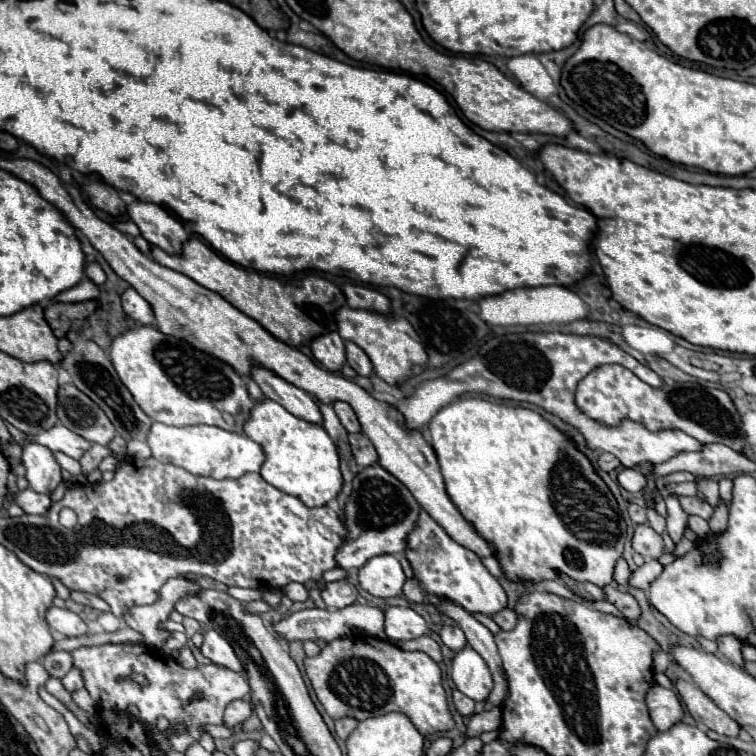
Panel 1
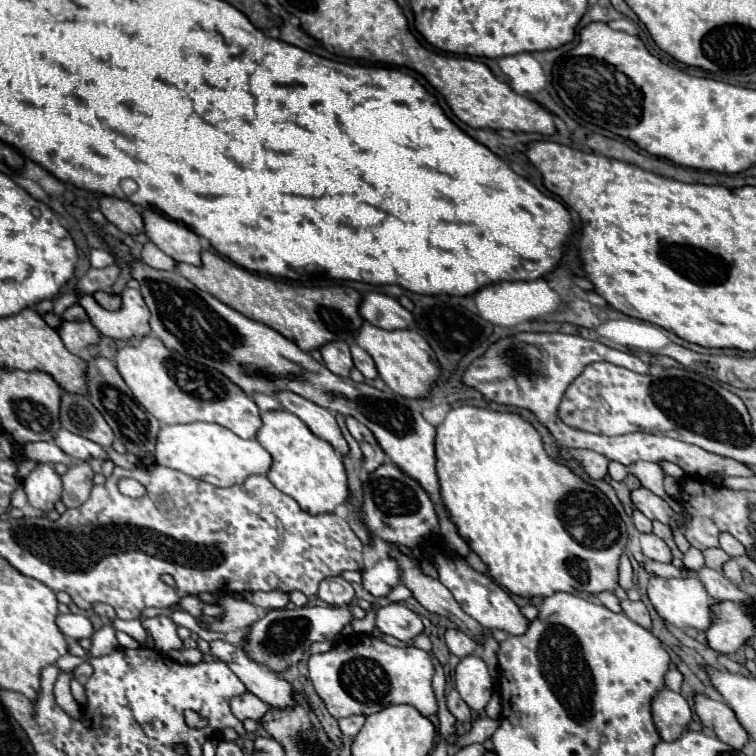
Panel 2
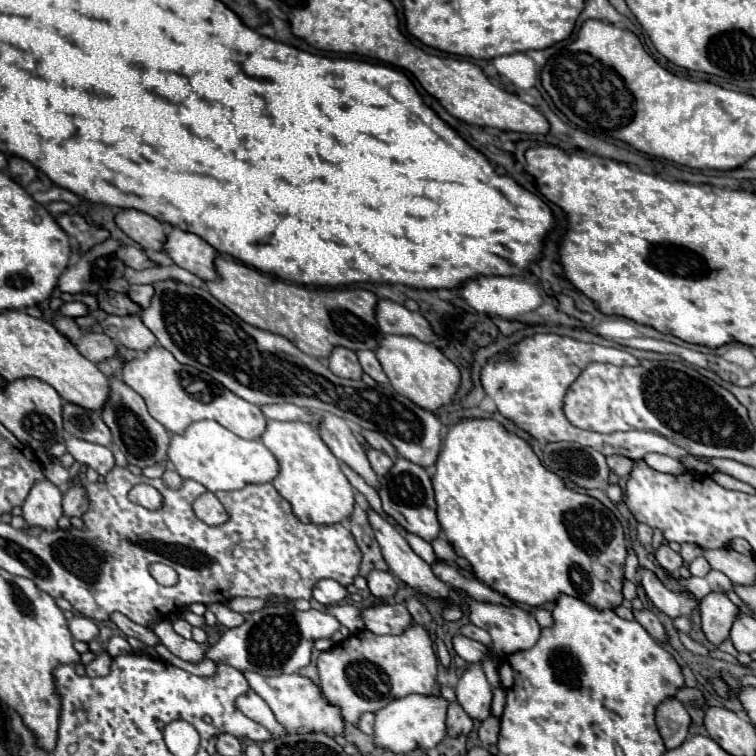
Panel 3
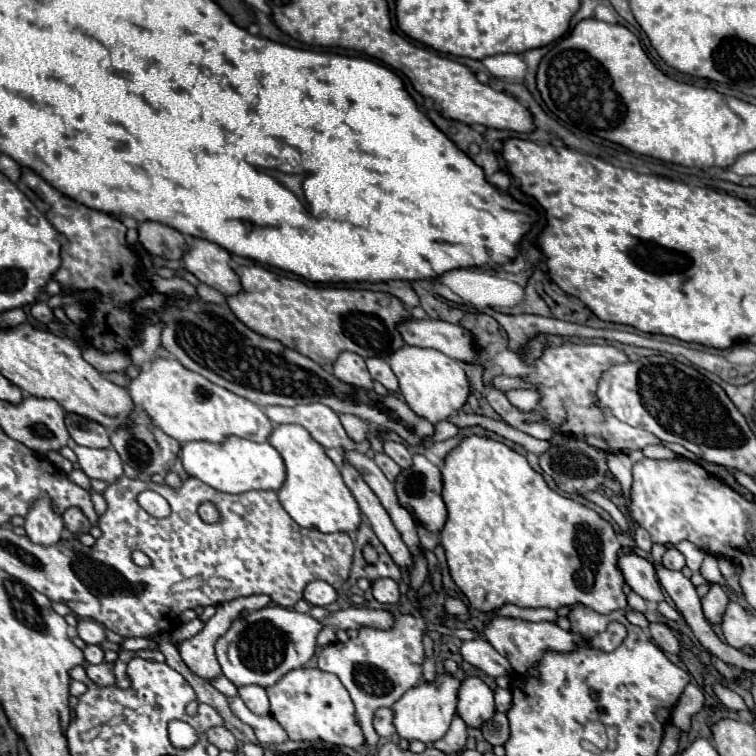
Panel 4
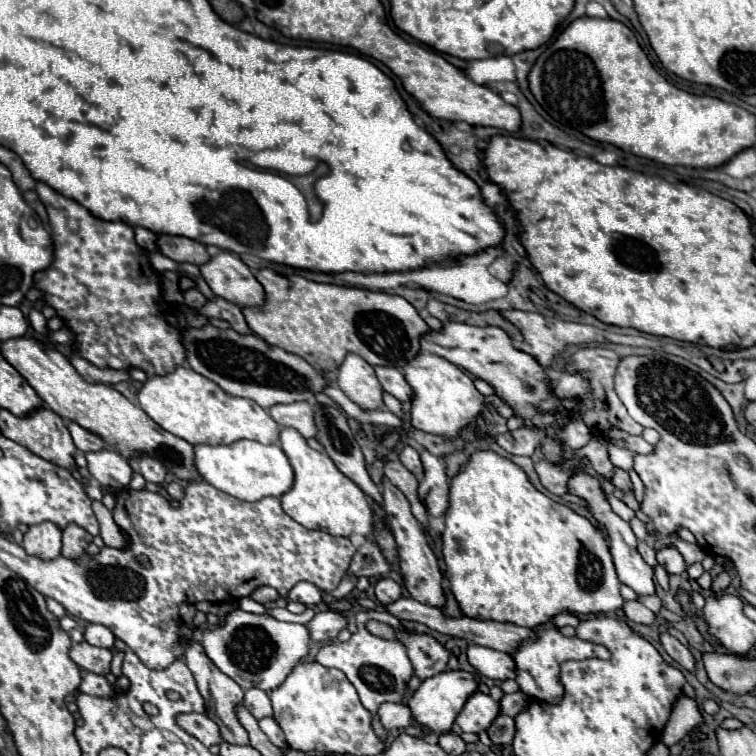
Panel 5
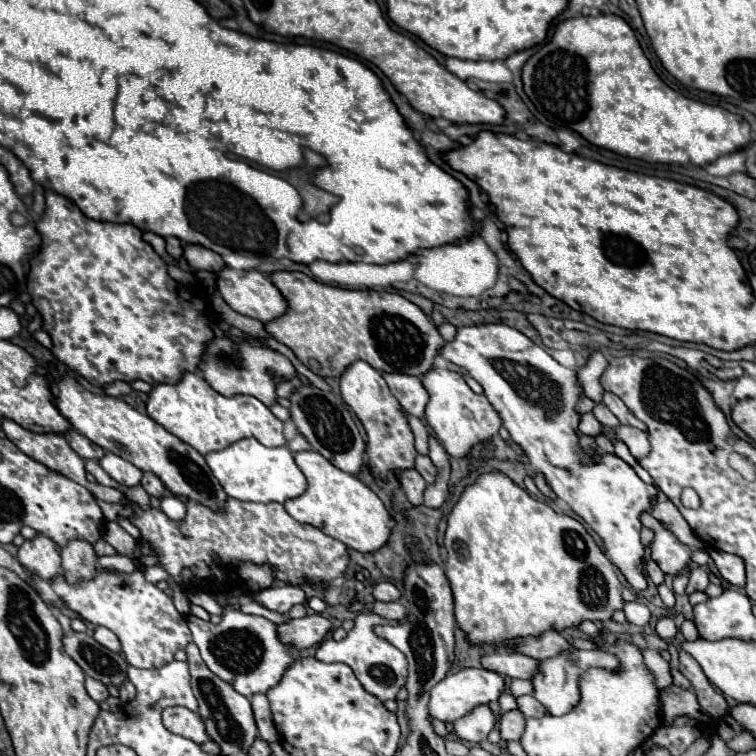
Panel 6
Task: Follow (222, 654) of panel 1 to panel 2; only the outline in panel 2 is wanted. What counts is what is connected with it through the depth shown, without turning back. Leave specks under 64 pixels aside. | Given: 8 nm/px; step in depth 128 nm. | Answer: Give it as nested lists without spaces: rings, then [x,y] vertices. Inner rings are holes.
[[[212,640],[210,654],[226,662],[228,668],[244,682],[244,686],[260,700],[264,700],[268,706],[286,708],[294,704],[292,684],[288,684],[288,680],[268,670],[266,666],[250,660],[242,648],[236,648],[226,640]]]

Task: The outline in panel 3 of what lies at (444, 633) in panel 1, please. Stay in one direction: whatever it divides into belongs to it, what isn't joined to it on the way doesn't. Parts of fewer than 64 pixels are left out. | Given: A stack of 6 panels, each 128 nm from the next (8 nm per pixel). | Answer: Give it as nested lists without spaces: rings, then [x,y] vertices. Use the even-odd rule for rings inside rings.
[[[456,634],[452,638],[452,646],[454,646],[454,652],[464,658],[466,662],[470,664],[476,664],[476,662],[482,662],[486,656],[488,656],[488,648],[476,640],[470,640],[462,634]]]

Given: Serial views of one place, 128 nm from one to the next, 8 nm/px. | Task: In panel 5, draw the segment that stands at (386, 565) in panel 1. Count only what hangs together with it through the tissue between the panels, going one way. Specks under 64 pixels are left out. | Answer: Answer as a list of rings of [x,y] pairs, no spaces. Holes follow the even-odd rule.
[[[380,578],[380,580],[376,582],[376,600],[378,600],[380,604],[388,606],[388,604],[396,602],[396,600],[400,598],[400,594],[402,594],[402,588],[400,588],[400,584],[396,584],[392,578]]]

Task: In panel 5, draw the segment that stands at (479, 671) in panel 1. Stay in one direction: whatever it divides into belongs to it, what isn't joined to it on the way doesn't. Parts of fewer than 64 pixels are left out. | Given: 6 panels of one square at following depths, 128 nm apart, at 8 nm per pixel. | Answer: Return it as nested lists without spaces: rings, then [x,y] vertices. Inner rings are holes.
[[[478,690],[466,700],[462,712],[456,718],[456,724],[462,728],[462,732],[480,734],[490,726],[490,722],[498,716],[498,712],[500,712],[498,702],[494,702],[490,694]]]

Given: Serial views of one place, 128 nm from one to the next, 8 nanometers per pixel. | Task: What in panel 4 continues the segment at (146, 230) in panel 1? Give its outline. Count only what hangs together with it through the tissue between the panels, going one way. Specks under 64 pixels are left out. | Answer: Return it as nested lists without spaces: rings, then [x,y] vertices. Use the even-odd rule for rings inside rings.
[[[194,238],[182,256],[184,268],[192,272],[200,282],[220,290],[222,294],[240,292],[240,278],[230,268],[230,254],[208,240]]]

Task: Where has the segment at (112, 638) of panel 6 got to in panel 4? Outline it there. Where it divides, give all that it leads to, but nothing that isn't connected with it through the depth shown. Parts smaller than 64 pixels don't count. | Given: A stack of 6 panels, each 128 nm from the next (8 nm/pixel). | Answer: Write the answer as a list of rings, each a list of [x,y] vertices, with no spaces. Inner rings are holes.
[[[80,620],[78,626],[78,636],[86,642],[86,644],[102,644],[106,640],[106,634],[104,634],[104,628],[94,622],[94,620]]]

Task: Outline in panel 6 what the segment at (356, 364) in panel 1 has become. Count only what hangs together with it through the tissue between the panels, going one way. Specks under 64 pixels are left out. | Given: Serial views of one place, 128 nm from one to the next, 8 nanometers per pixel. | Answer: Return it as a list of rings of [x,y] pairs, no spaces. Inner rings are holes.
[[[382,372],[382,378],[386,380],[390,392],[400,402],[400,406],[408,414],[424,420],[424,404],[428,404],[428,392],[424,392],[420,378],[408,376],[408,374],[398,374],[398,372],[394,372],[394,374]]]

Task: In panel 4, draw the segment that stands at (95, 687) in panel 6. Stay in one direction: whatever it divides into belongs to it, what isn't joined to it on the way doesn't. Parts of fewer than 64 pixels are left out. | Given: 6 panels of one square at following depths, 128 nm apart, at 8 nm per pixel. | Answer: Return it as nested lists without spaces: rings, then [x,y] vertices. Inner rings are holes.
[[[102,662],[102,664],[96,664],[96,666],[88,666],[86,672],[88,672],[88,678],[96,680],[96,684],[100,684],[100,686],[108,686],[108,684],[116,682],[112,662]]]

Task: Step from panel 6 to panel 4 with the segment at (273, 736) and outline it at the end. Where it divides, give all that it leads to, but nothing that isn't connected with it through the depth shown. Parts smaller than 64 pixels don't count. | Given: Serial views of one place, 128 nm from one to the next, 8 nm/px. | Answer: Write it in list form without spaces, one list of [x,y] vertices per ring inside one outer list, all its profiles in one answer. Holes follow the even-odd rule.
[[[242,686],[242,688],[238,688],[238,692],[240,692],[240,698],[244,700],[244,704],[248,706],[250,712],[254,712],[258,716],[270,714],[268,696],[266,696],[266,690],[262,686]]]

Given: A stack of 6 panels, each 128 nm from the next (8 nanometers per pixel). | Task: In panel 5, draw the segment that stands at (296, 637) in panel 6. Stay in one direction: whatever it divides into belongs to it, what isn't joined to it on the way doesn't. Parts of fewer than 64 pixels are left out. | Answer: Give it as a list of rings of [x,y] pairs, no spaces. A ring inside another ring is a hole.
[[[326,610],[318,612],[312,622],[308,622],[308,630],[314,642],[326,642],[326,640],[336,640],[338,632],[348,626],[348,618],[342,612],[336,610]]]

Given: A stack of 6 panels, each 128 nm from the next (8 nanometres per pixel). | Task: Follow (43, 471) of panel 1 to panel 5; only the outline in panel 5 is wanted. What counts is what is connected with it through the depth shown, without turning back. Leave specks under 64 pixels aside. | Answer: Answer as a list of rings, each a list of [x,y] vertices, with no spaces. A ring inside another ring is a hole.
[[[40,522],[28,528],[22,544],[32,556],[58,556],[62,548],[62,532],[52,522]]]

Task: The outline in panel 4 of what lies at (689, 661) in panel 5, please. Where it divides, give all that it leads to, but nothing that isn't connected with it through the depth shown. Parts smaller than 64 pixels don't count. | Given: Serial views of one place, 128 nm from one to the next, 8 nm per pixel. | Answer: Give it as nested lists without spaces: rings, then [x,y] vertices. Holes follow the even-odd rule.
[[[650,622],[650,636],[652,640],[664,650],[664,652],[672,652],[672,654],[678,654],[680,652],[680,644],[672,632],[670,626],[666,624],[660,624],[660,622]]]

